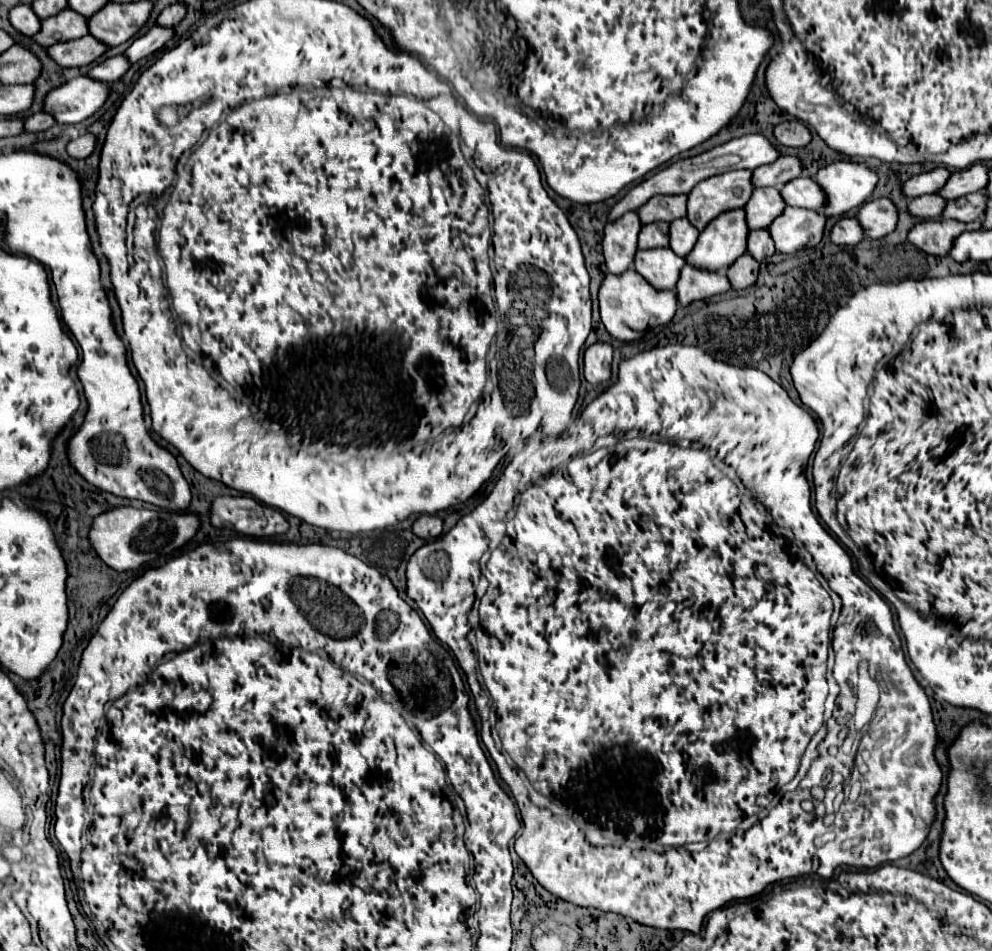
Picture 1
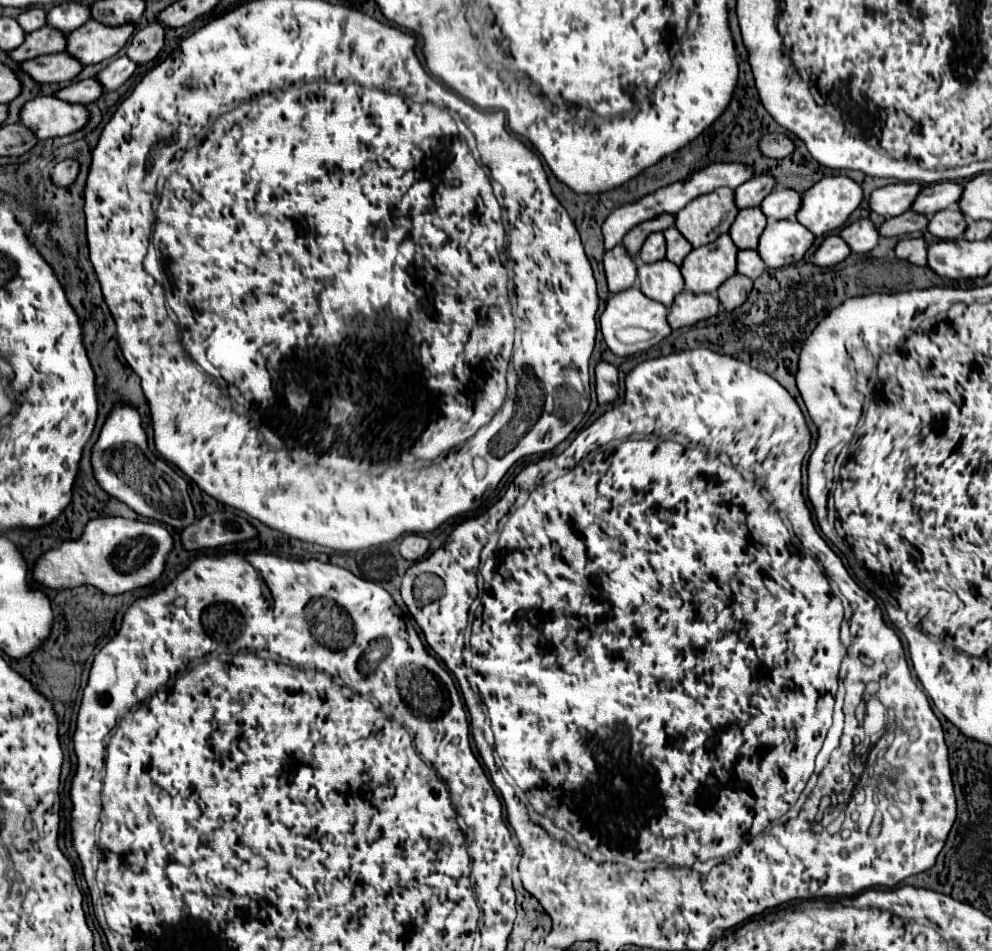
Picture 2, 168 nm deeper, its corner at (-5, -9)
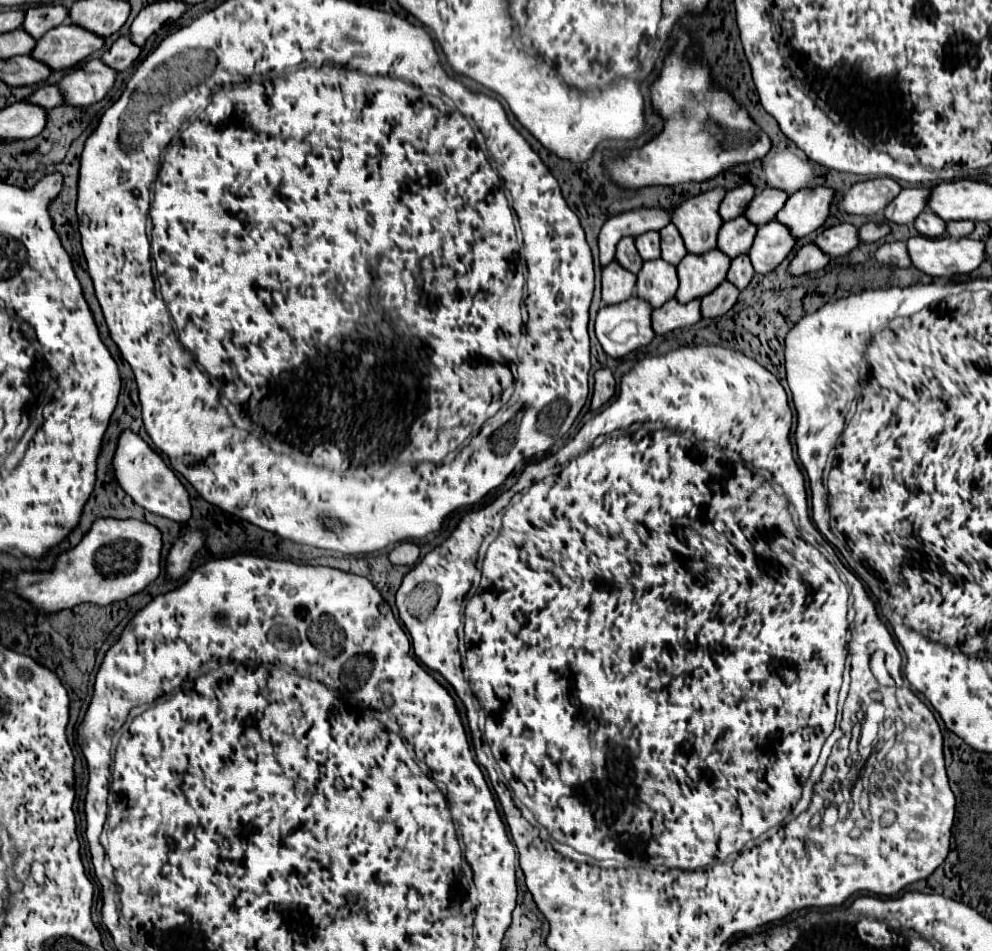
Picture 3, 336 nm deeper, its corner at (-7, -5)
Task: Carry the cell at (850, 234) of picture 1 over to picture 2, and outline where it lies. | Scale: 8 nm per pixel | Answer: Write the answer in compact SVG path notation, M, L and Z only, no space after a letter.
M831 234L825 238L825 242L815 252L815 262L819 266L835 266L835 264L843 262L849 254L851 254L849 244L843 242L843 238L839 234Z

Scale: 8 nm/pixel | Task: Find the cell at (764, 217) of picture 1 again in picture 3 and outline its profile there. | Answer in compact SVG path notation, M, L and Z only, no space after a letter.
M739 216L733 222L725 222L717 234L717 250L727 254L729 258L737 258L749 252L749 246L755 238L755 226L747 222L747 218Z

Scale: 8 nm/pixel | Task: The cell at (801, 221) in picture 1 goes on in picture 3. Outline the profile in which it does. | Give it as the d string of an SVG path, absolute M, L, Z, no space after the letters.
M777 220L759 226L749 252L753 270L757 274L771 272L775 266L781 264L781 260L787 258L793 246L795 246L795 238L789 238L789 230L781 228Z

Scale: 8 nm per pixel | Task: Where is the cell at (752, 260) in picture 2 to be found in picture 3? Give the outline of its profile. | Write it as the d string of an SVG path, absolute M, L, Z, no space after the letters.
M747 254L741 256L741 258L731 260L731 268L727 272L727 280L733 286L737 286L739 290L743 290L743 288L747 288L747 284L751 282L751 278L753 278L753 266L751 266Z

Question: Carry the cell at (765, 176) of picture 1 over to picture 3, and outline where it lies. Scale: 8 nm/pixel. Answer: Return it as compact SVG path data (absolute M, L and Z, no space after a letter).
M745 184L745 186L739 186L731 192L727 192L721 206L719 206L721 220L729 222L729 220L741 216L745 212L745 206L751 202L753 194L755 194L755 188L751 184Z

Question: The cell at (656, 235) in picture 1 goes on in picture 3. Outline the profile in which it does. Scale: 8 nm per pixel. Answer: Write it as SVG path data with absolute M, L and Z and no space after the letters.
M645 232L635 238L635 248L641 254L643 260L655 260L661 256L659 248L659 234L657 232Z

